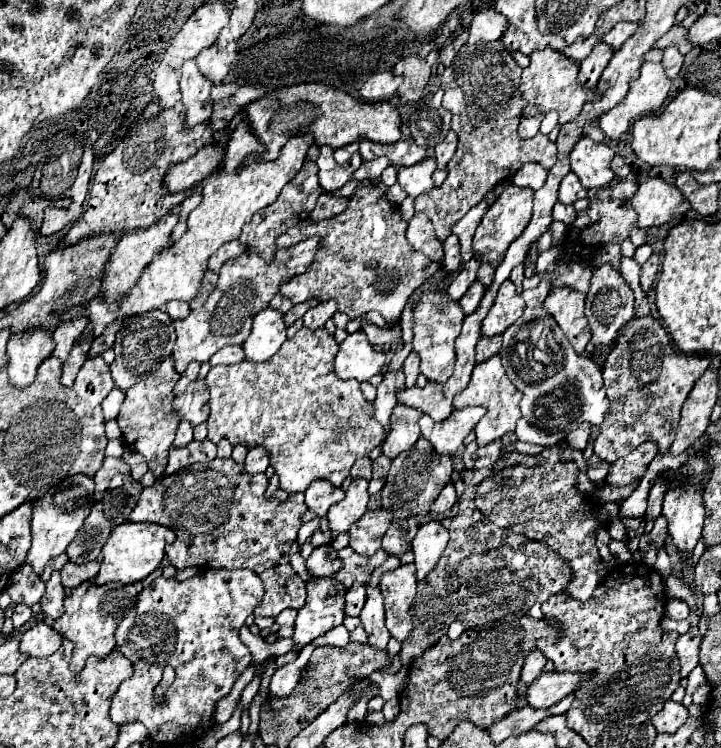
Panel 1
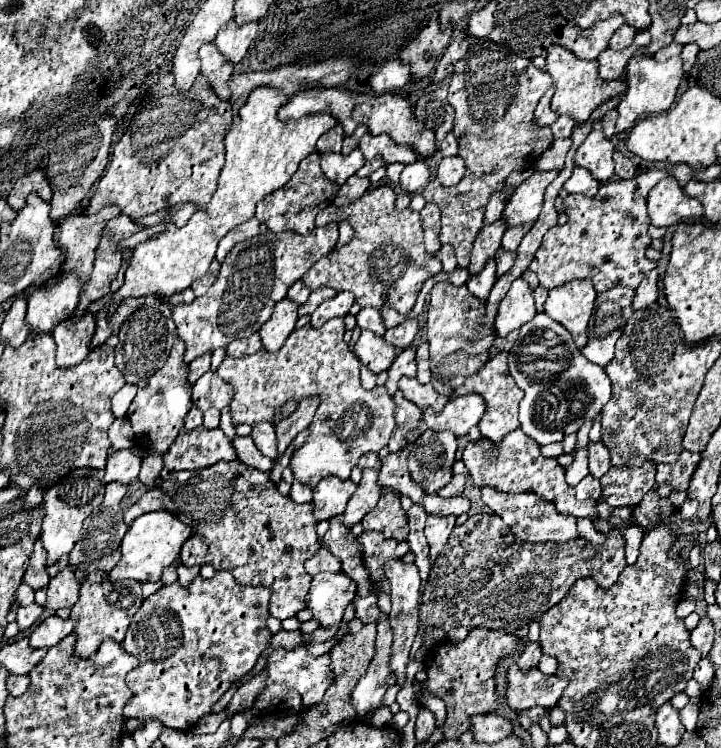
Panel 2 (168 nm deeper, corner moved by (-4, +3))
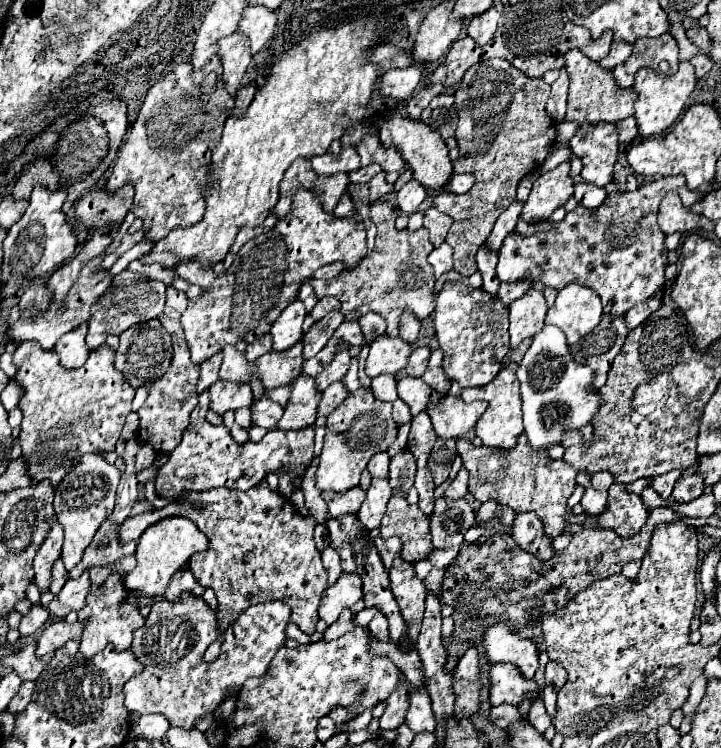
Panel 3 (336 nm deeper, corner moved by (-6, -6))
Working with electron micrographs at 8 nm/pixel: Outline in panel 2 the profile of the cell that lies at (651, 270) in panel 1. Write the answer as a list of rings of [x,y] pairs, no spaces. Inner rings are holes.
[[[653,268],[653,270],[643,278],[643,282],[639,284],[639,288],[635,290],[637,296],[635,296],[635,300],[633,300],[633,310],[647,308],[647,306],[655,304],[657,294],[659,294],[659,290],[657,290],[657,280],[659,280],[659,274],[657,274],[657,268]]]

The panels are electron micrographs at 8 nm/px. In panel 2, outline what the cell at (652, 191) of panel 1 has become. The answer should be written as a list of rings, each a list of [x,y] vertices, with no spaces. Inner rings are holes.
[[[667,176],[657,182],[647,198],[647,212],[653,226],[673,226],[683,220],[693,220],[703,216],[703,206],[699,200],[687,196],[675,178]]]

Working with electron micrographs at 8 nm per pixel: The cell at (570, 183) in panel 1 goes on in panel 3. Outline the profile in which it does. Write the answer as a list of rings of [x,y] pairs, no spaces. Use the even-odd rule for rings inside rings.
[[[577,179],[575,183],[575,199],[579,201],[579,205],[587,207],[587,209],[597,209],[607,197],[607,191],[603,187],[597,185],[589,185],[587,181]]]

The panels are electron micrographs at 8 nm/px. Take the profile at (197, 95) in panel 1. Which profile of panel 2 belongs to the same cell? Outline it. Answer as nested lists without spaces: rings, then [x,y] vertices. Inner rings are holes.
[[[205,44],[199,50],[199,60],[201,60],[201,76],[207,78],[209,88],[217,94],[217,98],[229,100],[231,92],[227,88],[227,80],[231,78],[233,66],[227,64],[223,56],[219,56],[219,50],[215,48],[215,44]]]

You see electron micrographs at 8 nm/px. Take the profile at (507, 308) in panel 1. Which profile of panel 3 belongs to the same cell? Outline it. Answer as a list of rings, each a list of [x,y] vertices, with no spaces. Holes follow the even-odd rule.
[[[529,289],[523,297],[509,305],[511,347],[517,347],[523,339],[529,339],[543,329],[547,309],[543,291],[539,289]]]

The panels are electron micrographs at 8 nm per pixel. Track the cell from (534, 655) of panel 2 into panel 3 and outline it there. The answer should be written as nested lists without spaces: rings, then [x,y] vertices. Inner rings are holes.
[[[499,621],[483,631],[483,645],[487,659],[491,663],[513,663],[515,667],[519,667],[525,679],[533,679],[539,667],[535,643],[531,639],[519,637],[515,631],[501,625],[505,623]]]

